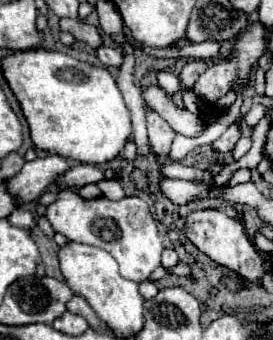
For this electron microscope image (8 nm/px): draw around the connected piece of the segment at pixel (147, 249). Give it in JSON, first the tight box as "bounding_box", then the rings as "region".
{"bounding_box":[44,188,162,282],"region":[[[62,188],[58,192],[56,202],[52,202],[46,208],[44,216],[48,218],[52,228],[64,234],[68,240],[78,242],[78,244],[98,246],[110,252],[120,264],[120,274],[128,280],[144,282],[148,280],[150,272],[160,266],[162,242],[156,230],[156,220],[152,218],[148,202],[138,196],[124,198],[120,202],[112,202],[104,196],[86,200],[76,190]]]}

